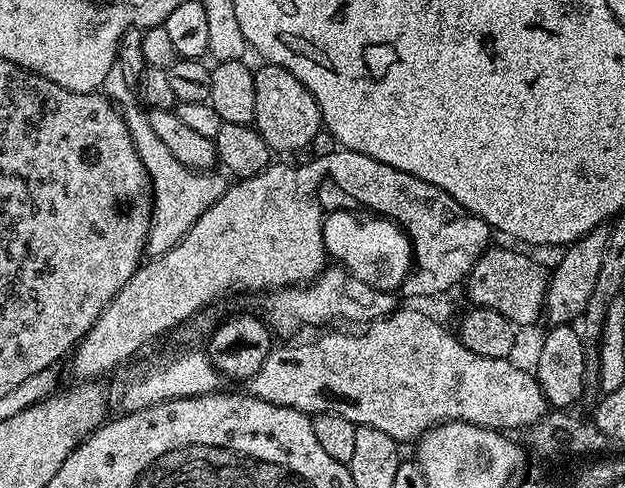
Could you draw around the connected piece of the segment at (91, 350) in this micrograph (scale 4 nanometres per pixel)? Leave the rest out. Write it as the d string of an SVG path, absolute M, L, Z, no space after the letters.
M341 147L311 160L307 165L272 163L260 171L260 175L235 180L224 191L224 195L220 195L220 199L216 199L216 203L212 203L212 207L208 207L200 219L196 219L188 235L184 235L184 239L180 239L172 251L139 265L132 279L128 279L128 283L111 299L108 307L104 307L94 326L83 335L73 350L74 373L78 376L75 378L102 378L104 373L124 364L129 357L136 356L149 341L184 324L193 313L200 312L205 305L220 300L233 289L273 291L313 282L328 265L325 245L317 228L332 211L363 205L366 208L363 210L389 218L401 226L410 238L413 249L413 264L400 288L402 293L406 292L410 297L438 297L448 292L453 285L461 286L482 252L491 244L492 230L487 221L470 213L463 205L457 205L447 193L440 191L440 187L432 187L432 183L424 183L424 179L408 175L408 171L396 171L396 167L388 163L380 163L368 155Z

